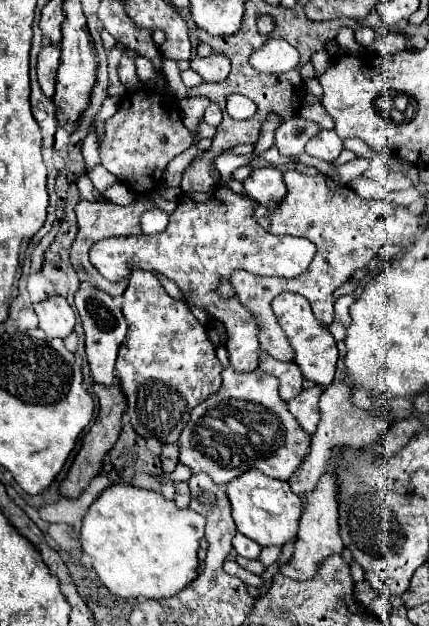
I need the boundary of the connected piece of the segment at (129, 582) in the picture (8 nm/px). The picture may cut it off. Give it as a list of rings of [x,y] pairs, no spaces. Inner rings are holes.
[[[111,485],[107,487],[101,497],[89,507],[83,527],[81,527],[81,545],[83,553],[91,559],[91,565],[109,593],[123,597],[123,599],[169,599],[185,585],[189,585],[197,577],[197,551],[199,541],[205,535],[205,517],[195,513],[193,509],[185,507],[179,509],[175,501],[165,499],[161,493],[137,489],[133,485]]]

